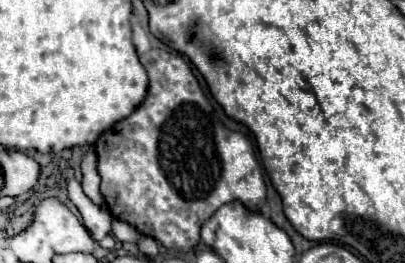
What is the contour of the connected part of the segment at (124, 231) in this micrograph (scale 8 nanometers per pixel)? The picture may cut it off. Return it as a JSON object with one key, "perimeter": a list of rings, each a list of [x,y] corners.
{"perimeter":[[[113,220],[113,236],[117,234],[117,238],[121,240],[121,242],[131,242],[131,244],[137,244],[137,240],[143,236],[137,228],[133,228],[133,226],[129,226],[127,222],[121,222],[121,220]]]}

